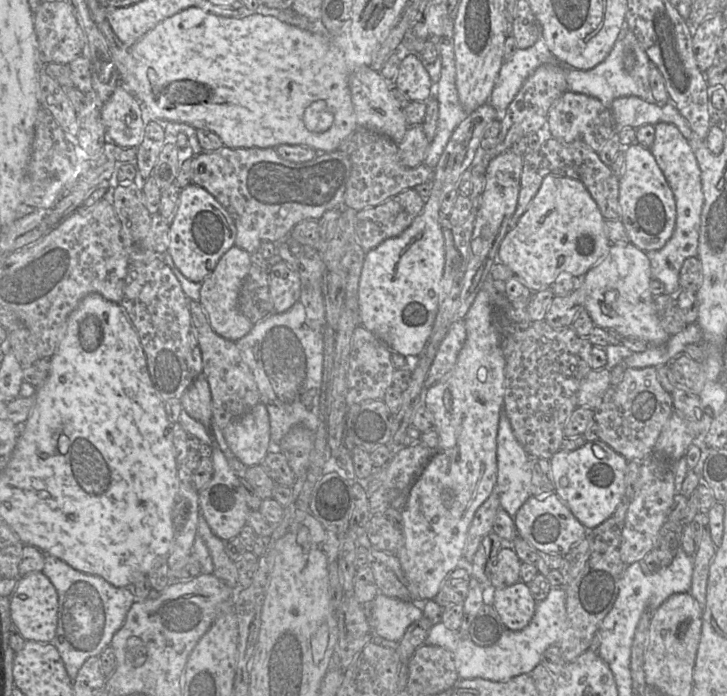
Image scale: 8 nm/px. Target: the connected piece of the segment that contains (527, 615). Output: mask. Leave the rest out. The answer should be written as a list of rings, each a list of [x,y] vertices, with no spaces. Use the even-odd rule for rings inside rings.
[[[518,583],[503,589],[496,589],[493,606],[507,630],[521,631],[534,617],[537,601],[534,599],[529,585]]]

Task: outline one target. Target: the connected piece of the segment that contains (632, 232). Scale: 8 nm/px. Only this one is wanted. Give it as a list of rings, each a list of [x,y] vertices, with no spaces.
[[[635,142],[624,148],[625,171],[619,178],[620,220],[629,242],[647,252],[661,249],[673,234],[676,202],[673,192],[648,147]]]

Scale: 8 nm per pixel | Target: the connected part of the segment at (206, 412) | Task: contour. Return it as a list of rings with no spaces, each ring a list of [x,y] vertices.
[[[199,374],[181,397],[182,409],[202,424],[212,419],[211,391],[207,378]]]

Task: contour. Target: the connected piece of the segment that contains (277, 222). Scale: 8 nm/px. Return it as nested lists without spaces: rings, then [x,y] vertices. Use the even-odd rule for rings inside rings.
[[[222,146],[214,151],[202,151],[200,154],[192,158],[192,183],[206,189],[212,194],[215,199],[227,210],[232,217],[236,227],[235,245],[241,249],[244,249],[249,254],[259,251],[260,244],[263,241],[269,240],[271,242],[280,242],[286,238],[291,229],[299,222],[306,219],[318,220],[324,214],[325,211],[333,208],[342,208],[344,204],[344,194],[346,190],[346,184],[351,171],[351,161],[349,155],[341,152],[340,150],[330,152],[317,152],[317,155],[306,162],[290,162],[282,159],[274,148],[228,148]]]

